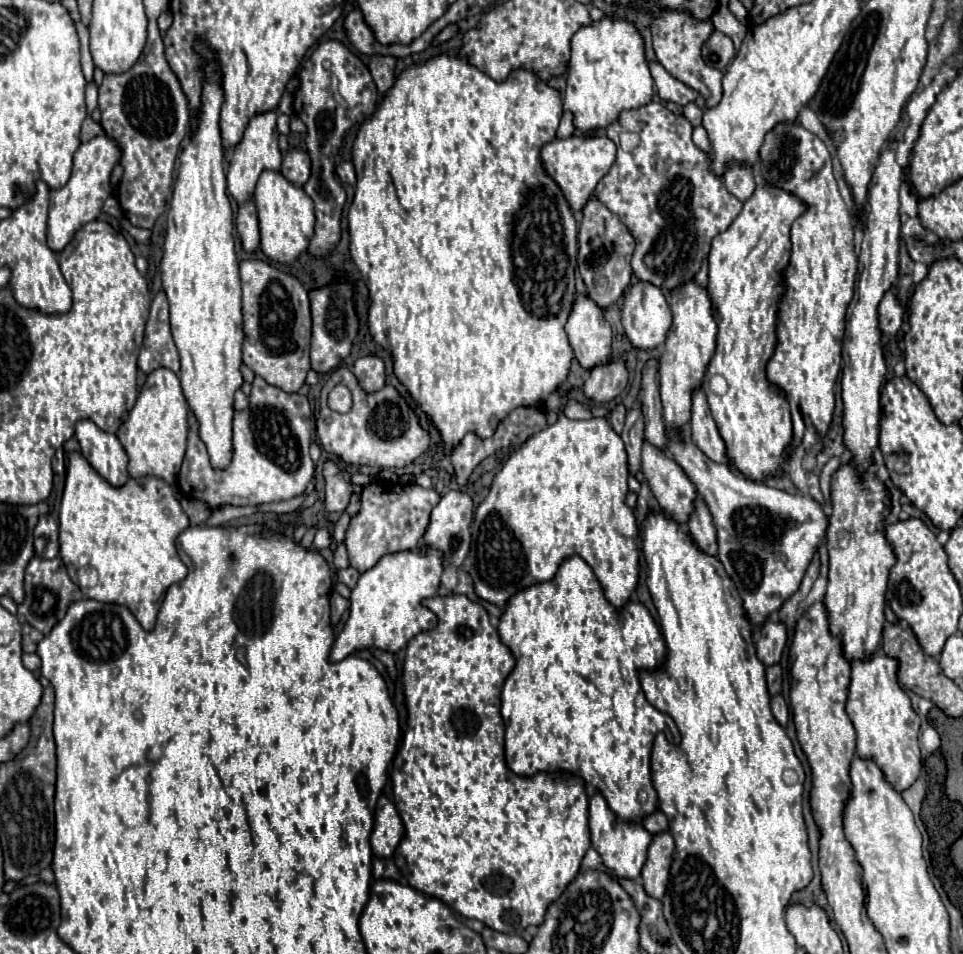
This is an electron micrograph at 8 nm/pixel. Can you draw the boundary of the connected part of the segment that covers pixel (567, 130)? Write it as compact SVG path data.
M566 110L562 120L560 120L560 128L558 128L558 134L556 134L558 138L568 138L572 134L572 130L574 130L574 122L572 120L574 120L572 114Z

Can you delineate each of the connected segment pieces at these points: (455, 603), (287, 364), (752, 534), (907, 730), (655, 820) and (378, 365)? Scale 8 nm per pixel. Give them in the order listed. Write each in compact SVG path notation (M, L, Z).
M450 594L450 596L434 596L426 598L422 602L426 608L430 608L438 616L438 624L430 632L416 634L408 646L406 646L406 658L404 658L404 698L408 713L408 726L402 738L404 748L398 750L394 764L392 764L392 784L394 784L394 804L404 824L404 838L400 846L396 848L394 862L408 880L408 884L424 894L430 894L438 900L442 900L446 906L458 910L466 918L480 920L492 930L506 932L506 934L520 934L526 926L534 924L540 926L544 920L544 914L548 906L560 896L560 892L574 880L574 876L580 870L580 862L590 848L590 830L588 830L588 792L584 780L574 774L566 772L538 772L532 778L522 778L514 774L504 760L504 720L500 716L500 690L506 680L506 676L514 668L514 656L512 652L500 642L496 628L492 628L488 620L488 612L468 600L462 594Z
M262 260L240 262L244 344L242 360L268 384L298 392L310 370L310 300L304 286L290 274Z
M666 430L666 448L688 474L696 490L704 496L718 530L718 558L734 580L750 622L764 624L786 598L790 598L820 544L826 536L828 518L812 496L790 494L766 484L736 476L728 464L712 462L696 444L680 438L676 430Z
M880 650L868 660L852 662L852 682L846 712L858 736L856 756L872 760L884 772L884 780L888 780L896 792L904 792L916 782L920 774L920 718L914 712L906 692L900 688L896 670L898 662Z
M656 808L656 812L652 812L652 814L644 816L642 826L644 826L650 834L658 834L658 832L668 830L668 818L664 816L664 812L662 812L660 808Z
M362 356L354 362L354 374L366 392L380 390L386 382L386 366L378 356Z

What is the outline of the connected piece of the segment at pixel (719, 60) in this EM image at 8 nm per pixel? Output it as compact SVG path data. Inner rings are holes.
M716 30L716 32L704 42L704 46L702 46L702 58L708 60L710 66L720 68L722 72L724 72L726 66L732 62L734 54L736 54L736 50L734 50L732 40L730 40L726 34L718 32L718 30ZM706 44L712 44L712 50L710 50Z

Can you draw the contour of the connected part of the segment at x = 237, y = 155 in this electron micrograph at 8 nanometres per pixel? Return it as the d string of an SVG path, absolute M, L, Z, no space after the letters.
M268 110L250 118L242 140L232 150L232 160L228 164L228 192L240 204L254 194L254 186L262 170L280 170L280 150L278 150L278 130L276 130L276 110Z

